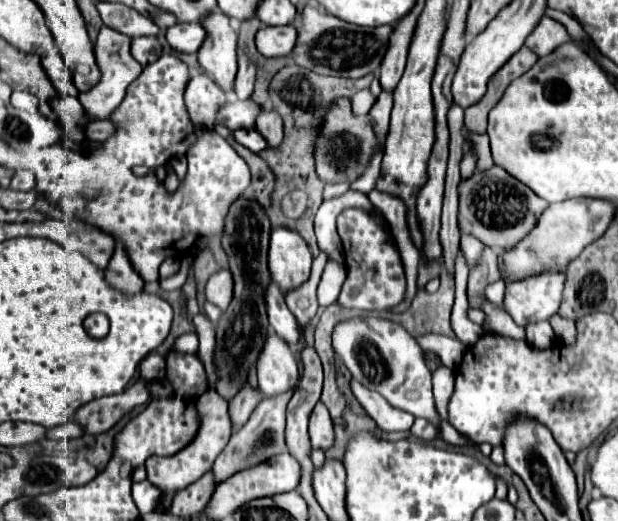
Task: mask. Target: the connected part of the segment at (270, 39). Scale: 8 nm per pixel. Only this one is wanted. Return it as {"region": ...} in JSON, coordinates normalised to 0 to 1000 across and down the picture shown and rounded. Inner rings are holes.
{"region":[[[474,48],[458,52],[422,52],[413,67],[416,98],[429,109],[461,109],[474,98],[481,60]]]}

